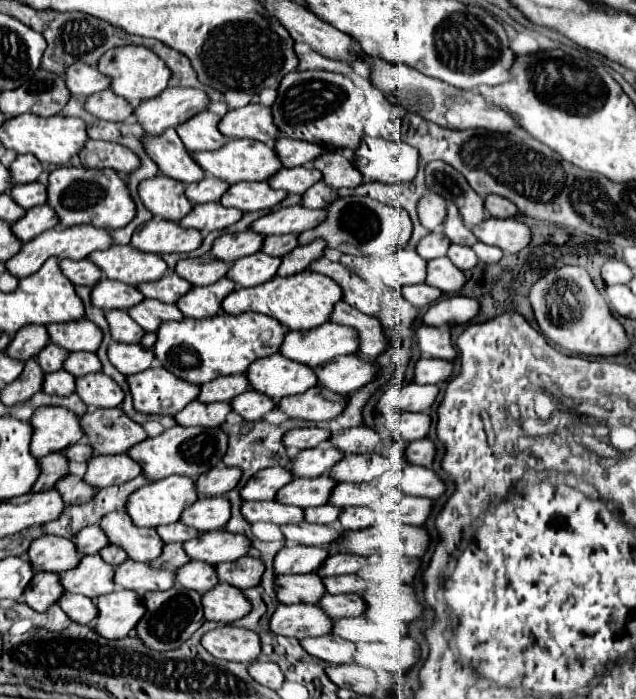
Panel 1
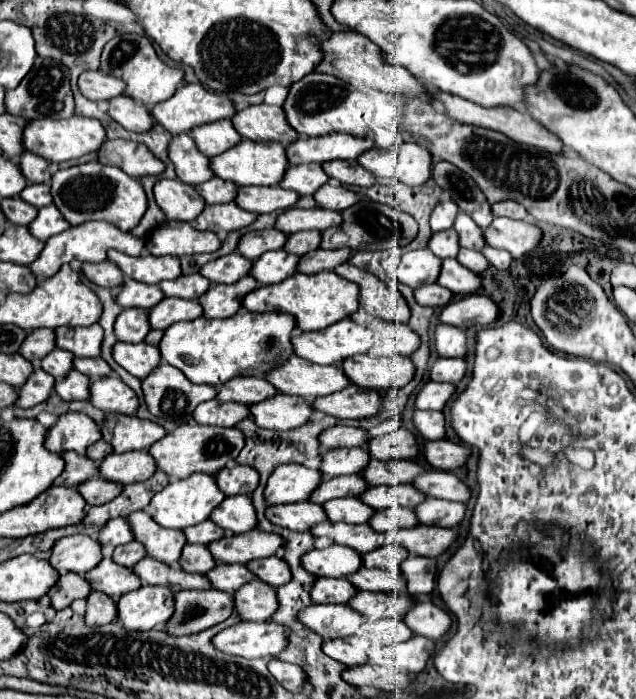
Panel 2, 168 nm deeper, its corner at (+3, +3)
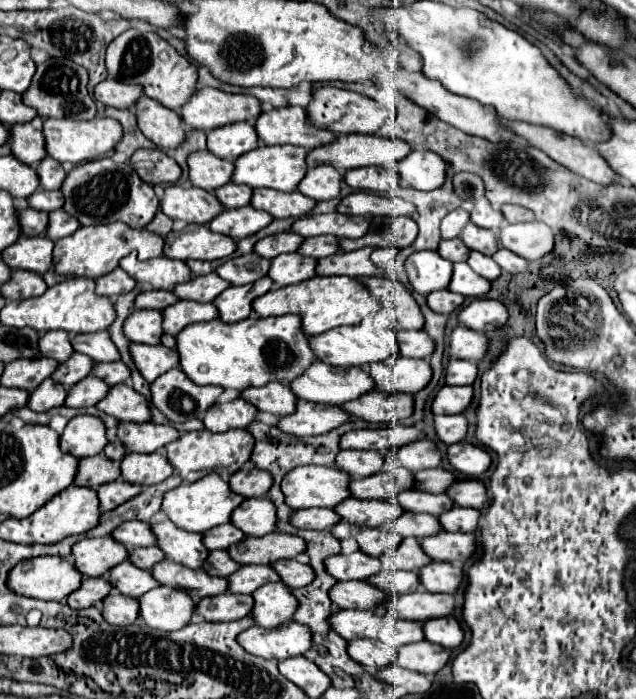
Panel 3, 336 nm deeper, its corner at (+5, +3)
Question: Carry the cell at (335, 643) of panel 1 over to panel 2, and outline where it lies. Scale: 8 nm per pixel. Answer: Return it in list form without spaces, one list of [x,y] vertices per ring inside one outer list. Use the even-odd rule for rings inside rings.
[[[349,636],[349,638],[337,638],[337,640],[327,640],[323,642],[323,652],[347,666],[361,666],[369,660],[367,656],[369,644],[359,638],[359,636]]]

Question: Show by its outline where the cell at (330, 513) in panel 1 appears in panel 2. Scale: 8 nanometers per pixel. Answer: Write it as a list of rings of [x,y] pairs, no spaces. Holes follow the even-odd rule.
[[[337,498],[323,504],[327,518],[331,522],[347,522],[347,524],[367,524],[375,510],[363,504],[359,498]]]

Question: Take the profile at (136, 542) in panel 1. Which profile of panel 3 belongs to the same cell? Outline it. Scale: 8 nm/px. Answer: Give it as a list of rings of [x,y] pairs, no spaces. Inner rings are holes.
[[[155,522],[151,532],[157,538],[157,546],[165,552],[165,558],[187,568],[203,568],[209,550],[201,544],[201,534],[193,534],[177,528],[173,522]]]

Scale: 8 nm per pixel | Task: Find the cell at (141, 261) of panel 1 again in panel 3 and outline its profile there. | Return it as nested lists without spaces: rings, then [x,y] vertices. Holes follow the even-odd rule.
[[[129,254],[121,258],[119,266],[135,280],[149,282],[157,290],[165,290],[165,288],[171,290],[173,284],[191,278],[191,270],[185,262],[177,262],[165,256],[151,258],[151,260],[137,260],[137,254]]]

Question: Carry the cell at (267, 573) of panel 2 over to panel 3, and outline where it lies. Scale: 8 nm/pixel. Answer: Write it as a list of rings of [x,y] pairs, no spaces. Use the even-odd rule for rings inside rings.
[[[279,560],[269,564],[281,578],[281,582],[289,588],[307,586],[313,580],[313,570],[307,564],[299,564],[295,560]]]

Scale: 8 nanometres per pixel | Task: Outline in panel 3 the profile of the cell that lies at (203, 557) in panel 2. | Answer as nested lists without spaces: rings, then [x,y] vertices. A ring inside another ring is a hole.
[[[213,550],[213,552],[209,552],[209,556],[205,560],[205,568],[211,576],[223,576],[225,578],[225,576],[233,574],[239,568],[239,564],[233,562],[225,550]]]

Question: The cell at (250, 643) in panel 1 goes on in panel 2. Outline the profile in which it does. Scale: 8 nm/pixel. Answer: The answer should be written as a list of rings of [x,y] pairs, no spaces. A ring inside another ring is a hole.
[[[241,620],[213,638],[217,650],[243,658],[275,658],[287,648],[287,642],[289,636],[285,626],[247,620]]]

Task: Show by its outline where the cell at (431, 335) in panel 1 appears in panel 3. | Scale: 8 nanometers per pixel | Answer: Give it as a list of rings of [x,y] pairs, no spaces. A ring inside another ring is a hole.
[[[457,326],[451,332],[451,342],[449,342],[449,356],[451,358],[477,362],[477,360],[481,360],[485,356],[485,352],[487,352],[485,334],[469,330],[465,326]]]

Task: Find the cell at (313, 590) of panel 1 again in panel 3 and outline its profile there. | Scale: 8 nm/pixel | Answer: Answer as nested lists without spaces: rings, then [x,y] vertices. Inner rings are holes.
[[[353,580],[353,582],[337,582],[329,590],[329,598],[333,602],[333,608],[373,610],[377,604],[385,602],[389,594],[385,594],[375,586],[369,586],[365,580]]]

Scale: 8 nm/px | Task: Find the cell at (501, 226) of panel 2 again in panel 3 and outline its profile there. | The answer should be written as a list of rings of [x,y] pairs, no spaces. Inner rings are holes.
[[[543,222],[505,224],[499,232],[499,242],[525,260],[537,260],[553,250],[553,236],[553,230]]]

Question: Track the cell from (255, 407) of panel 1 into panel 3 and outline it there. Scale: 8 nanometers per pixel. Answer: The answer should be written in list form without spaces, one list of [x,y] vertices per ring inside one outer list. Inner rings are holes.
[[[299,400],[295,412],[289,416],[279,416],[275,426],[293,436],[317,436],[341,426],[347,420],[349,414],[339,406]]]

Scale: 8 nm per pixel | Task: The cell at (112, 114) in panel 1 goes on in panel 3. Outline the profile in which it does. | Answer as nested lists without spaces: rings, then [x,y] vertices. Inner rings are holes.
[[[145,96],[135,102],[133,110],[139,130],[159,148],[175,148],[183,142],[185,130],[181,128],[181,118],[177,118],[177,112]]]

